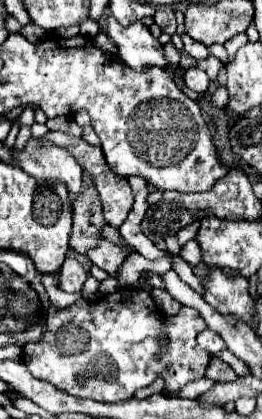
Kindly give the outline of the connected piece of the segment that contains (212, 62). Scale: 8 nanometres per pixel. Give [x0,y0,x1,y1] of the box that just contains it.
[198,56,224,80]

